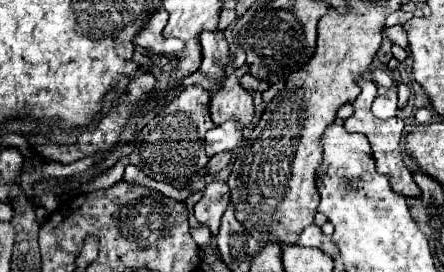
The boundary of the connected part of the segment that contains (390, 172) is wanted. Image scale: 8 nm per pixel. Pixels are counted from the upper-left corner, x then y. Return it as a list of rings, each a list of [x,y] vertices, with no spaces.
[[[359,78],[359,88],[361,88],[361,94],[351,102],[353,106],[353,116],[349,116],[345,120],[345,130],[347,132],[361,132],[367,136],[369,144],[371,144],[371,150],[373,150],[373,158],[377,162],[377,168],[381,174],[387,174],[391,178],[391,186],[395,192],[403,194],[403,196],[419,196],[419,188],[411,176],[411,172],[405,168],[403,164],[403,156],[399,152],[399,144],[401,144],[401,136],[403,136],[403,120],[379,120],[373,116],[371,112],[371,102],[373,98],[377,96],[377,86],[375,82],[371,80],[365,80],[365,78]]]

